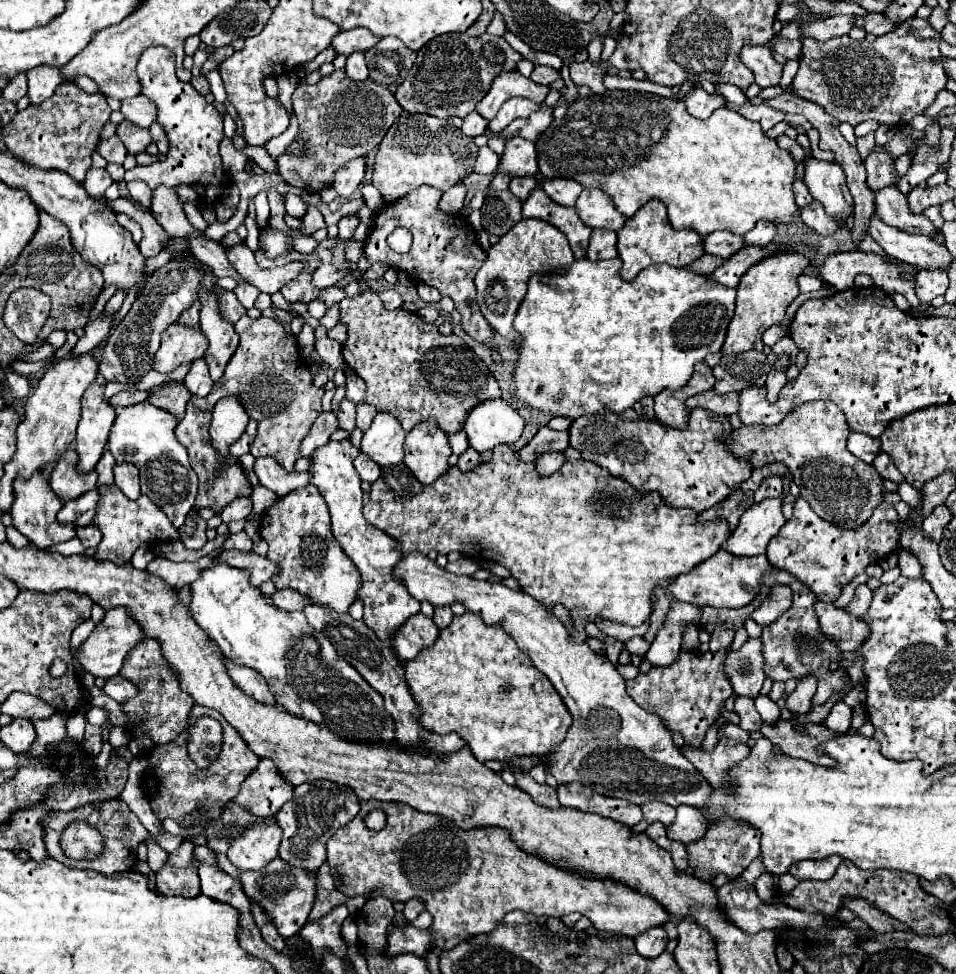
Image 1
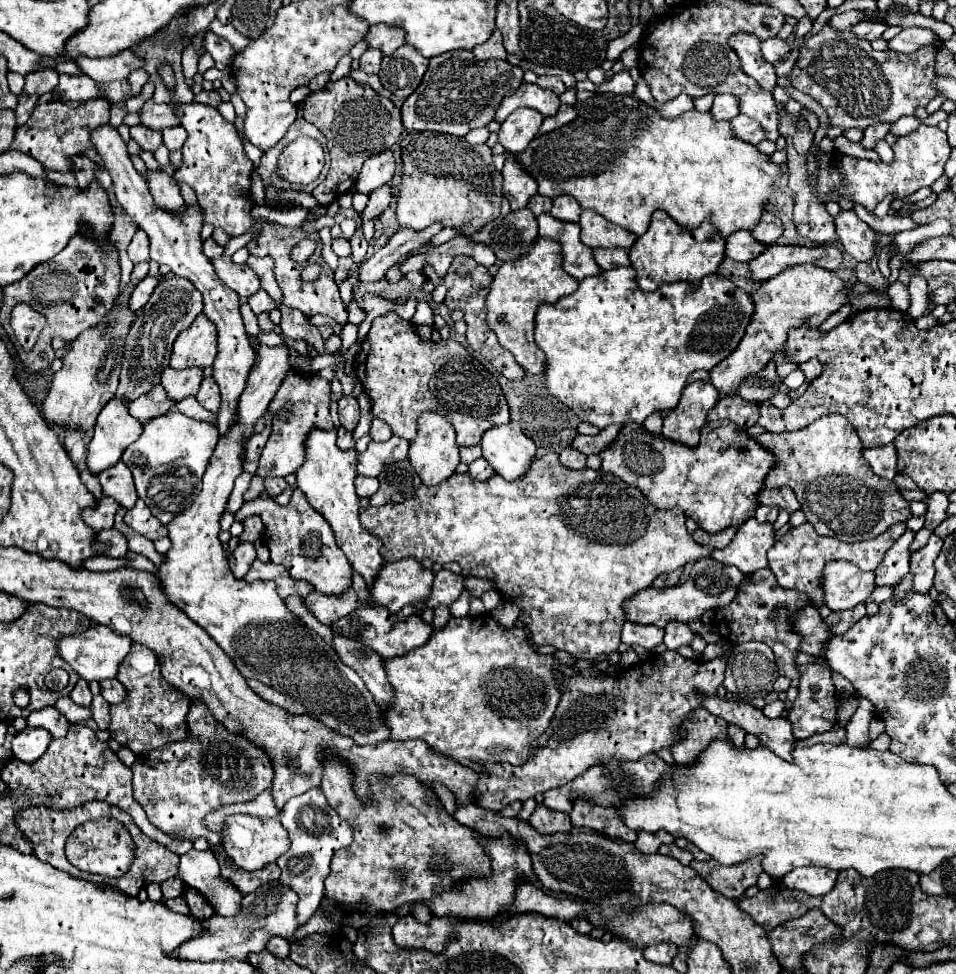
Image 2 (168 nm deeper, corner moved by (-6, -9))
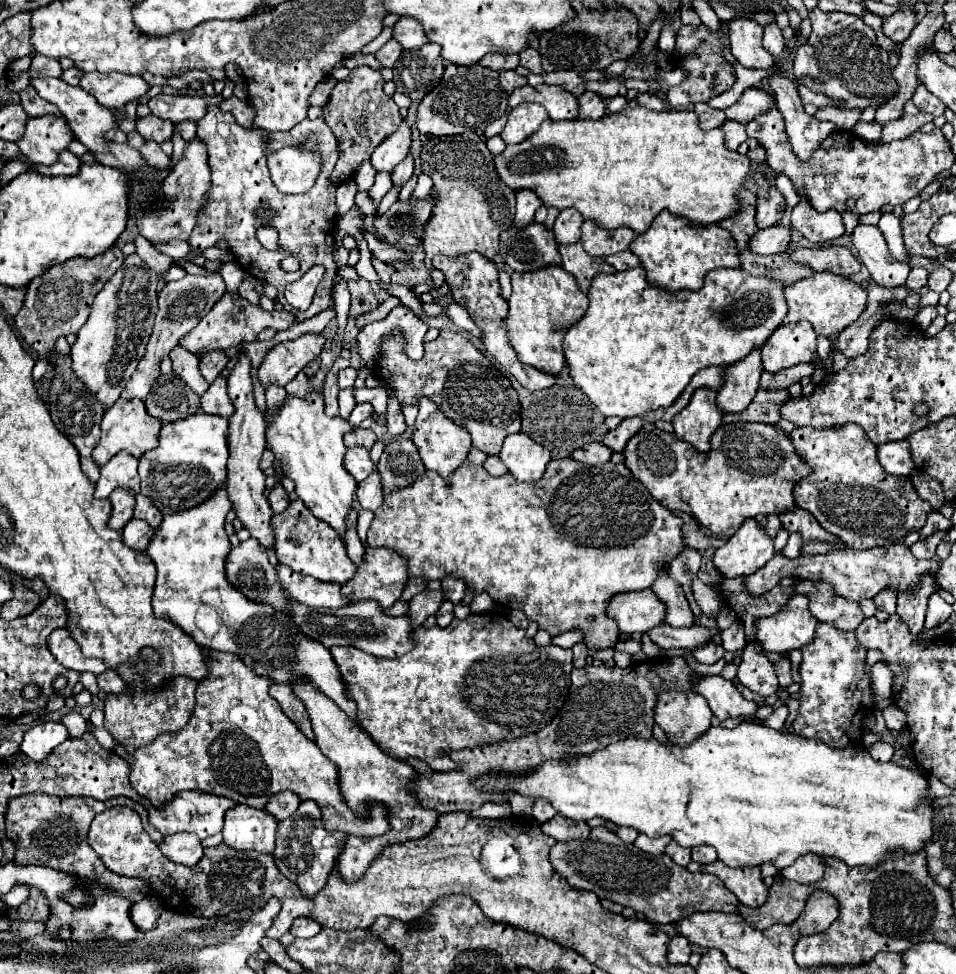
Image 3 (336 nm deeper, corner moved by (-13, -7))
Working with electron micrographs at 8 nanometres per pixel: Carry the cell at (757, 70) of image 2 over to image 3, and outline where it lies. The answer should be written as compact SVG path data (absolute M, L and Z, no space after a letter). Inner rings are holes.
M734 18L728 22L730 50L744 68L768 70L774 60L762 48L762 26L752 18Z

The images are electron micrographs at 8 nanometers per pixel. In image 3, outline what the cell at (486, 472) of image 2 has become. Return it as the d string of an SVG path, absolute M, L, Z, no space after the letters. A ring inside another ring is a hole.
M488 456L486 462L484 462L484 468L488 470L490 476L504 476L508 472L508 468L500 462L498 456Z

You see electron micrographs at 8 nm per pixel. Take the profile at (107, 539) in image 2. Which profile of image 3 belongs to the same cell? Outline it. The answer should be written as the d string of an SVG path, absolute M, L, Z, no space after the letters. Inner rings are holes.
M132 518L124 528L122 528L122 538L124 542L130 546L130 548L136 548L136 550L146 550L150 540L154 538L156 534L156 528L152 528L148 522L144 520L138 520L138 518Z

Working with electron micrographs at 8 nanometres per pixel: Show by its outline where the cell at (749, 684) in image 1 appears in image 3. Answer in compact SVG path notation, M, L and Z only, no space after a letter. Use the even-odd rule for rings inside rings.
M750 642L744 648L742 662L738 666L738 680L764 698L772 696L780 688L776 680L776 666L764 656L764 650L760 650L760 644L756 642Z

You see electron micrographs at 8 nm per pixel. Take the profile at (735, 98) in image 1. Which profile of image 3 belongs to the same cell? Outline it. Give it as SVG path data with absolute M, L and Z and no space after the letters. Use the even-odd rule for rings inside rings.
M696 104L694 112L698 114L698 120L700 120L700 128L702 128L702 130L712 130L712 128L718 128L718 126L726 120L724 112L714 110L714 108L710 108L708 104Z

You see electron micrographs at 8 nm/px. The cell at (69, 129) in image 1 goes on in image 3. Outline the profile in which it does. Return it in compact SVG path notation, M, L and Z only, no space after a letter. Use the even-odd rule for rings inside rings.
M56 116L30 118L24 136L16 142L22 154L36 164L54 164L58 152L72 142L72 130Z

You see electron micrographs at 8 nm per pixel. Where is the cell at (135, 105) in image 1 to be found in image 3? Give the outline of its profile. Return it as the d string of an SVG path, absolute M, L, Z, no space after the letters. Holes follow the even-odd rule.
M158 94L148 100L150 112L158 118L166 118L174 124L182 120L200 120L208 106L220 106L224 102L222 94L218 96L166 96Z

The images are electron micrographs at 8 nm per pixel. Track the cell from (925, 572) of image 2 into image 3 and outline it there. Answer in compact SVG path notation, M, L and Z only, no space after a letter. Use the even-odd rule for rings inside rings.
M922 576L920 590L908 596L906 592L898 594L898 616L904 624L908 624L912 634L920 634L924 626L924 616L928 608L928 598L934 592L934 576Z

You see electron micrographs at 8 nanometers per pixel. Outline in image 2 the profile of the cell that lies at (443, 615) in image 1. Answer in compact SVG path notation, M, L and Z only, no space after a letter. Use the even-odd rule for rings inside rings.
M445 604L437 606L437 608L435 608L435 618L433 618L433 626L435 626L435 630L443 630L443 626L449 622L449 618L451 618L449 608L447 608Z

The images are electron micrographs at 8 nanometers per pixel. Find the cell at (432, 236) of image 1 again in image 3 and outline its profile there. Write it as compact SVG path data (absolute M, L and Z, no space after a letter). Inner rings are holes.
M472 252L472 256L459 256L456 259L447 256L437 255L432 259L434 268L444 272L446 282L452 290L454 302L460 304L462 308L468 310L470 318L482 328L484 332L484 346L486 350L530 392L534 390L546 390L552 388L556 382L556 376L540 372L528 364L522 364L514 352L514 348L508 342L506 336L506 316L508 316L508 302L500 298L500 284L498 284L498 268L492 260L484 260L484 256L476 256L476 252Z

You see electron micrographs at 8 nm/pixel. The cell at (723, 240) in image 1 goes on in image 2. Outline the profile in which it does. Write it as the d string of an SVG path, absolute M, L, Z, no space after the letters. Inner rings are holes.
M739 230L737 234L731 234L725 242L725 256L737 262L749 262L757 258L761 250L765 250L765 246L761 246L761 242L757 242L747 230Z

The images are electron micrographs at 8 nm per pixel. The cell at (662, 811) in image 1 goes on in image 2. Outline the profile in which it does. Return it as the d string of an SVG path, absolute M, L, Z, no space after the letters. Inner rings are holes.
M641 830L639 832L639 838L635 840L635 848L649 854L649 852L657 852L661 844L665 842L673 842L675 838L669 834L669 832L663 832L663 830L657 830L657 832L645 832Z

